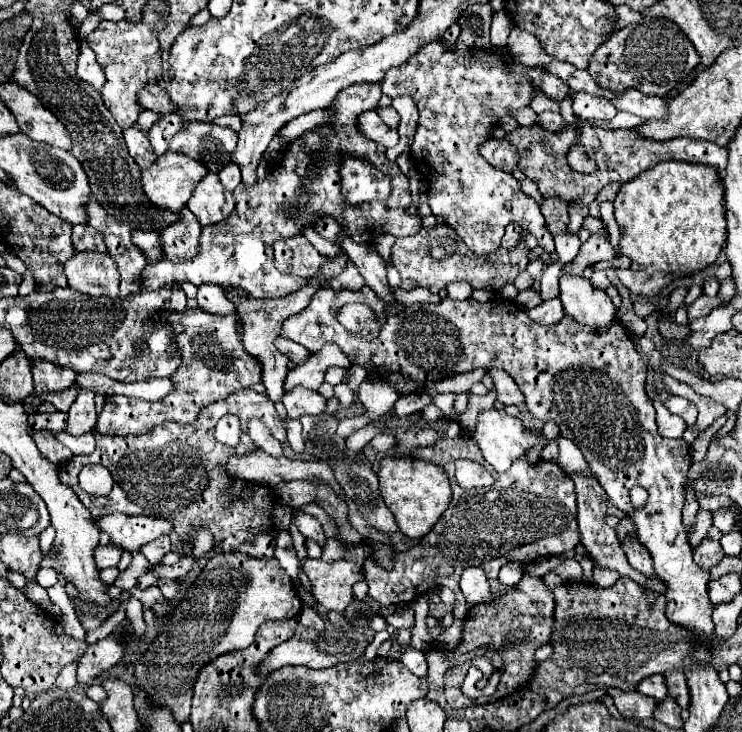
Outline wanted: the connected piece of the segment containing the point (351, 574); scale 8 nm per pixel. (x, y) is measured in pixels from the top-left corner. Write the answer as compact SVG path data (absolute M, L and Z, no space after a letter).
M306 558L304 560L304 574L308 576L310 580L310 586L312 586L312 596L328 610L334 610L334 612L344 612L346 606L354 600L354 592L352 592L352 586L360 580L364 580L364 570L362 566L358 566L356 562L350 562L350 560L336 560L336 562L324 562L324 560L312 560L312 558Z

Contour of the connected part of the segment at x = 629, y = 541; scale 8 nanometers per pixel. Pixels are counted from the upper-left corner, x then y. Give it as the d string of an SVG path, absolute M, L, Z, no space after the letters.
M636 536L634 538L626 538L622 542L622 548L624 548L624 552L626 552L628 562L630 562L632 568L636 568L638 572L642 572L648 578L654 578L656 576L654 574L654 568L652 568L652 558L650 558L648 550L638 542Z

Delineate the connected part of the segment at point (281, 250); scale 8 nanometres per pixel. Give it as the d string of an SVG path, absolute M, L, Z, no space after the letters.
M304 236L274 242L274 266L284 274L312 278L328 258L318 254Z

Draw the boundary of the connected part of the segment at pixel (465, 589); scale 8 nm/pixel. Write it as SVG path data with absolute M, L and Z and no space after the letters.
M466 568L460 580L462 594L470 604L496 604L500 594L494 594L482 568Z

